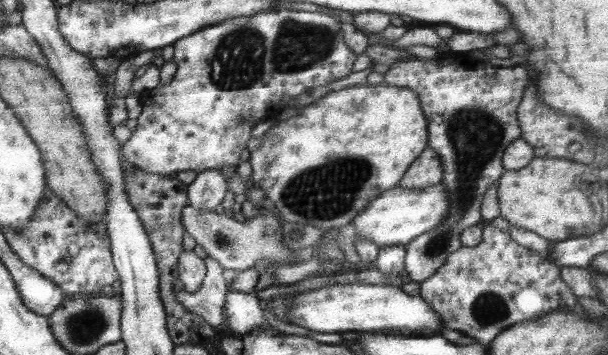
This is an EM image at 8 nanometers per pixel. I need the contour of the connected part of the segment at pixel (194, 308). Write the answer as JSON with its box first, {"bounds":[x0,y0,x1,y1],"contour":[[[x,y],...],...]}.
{"bounds":[174,257,228,331],"contour":[[[206,257],[204,268],[206,273],[200,287],[190,293],[177,288],[174,291],[174,300],[178,301],[184,309],[200,316],[215,331],[224,325],[224,303],[228,283],[222,276],[222,267],[212,257]]]}

